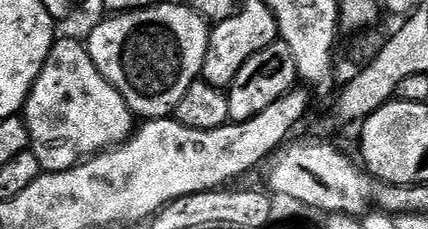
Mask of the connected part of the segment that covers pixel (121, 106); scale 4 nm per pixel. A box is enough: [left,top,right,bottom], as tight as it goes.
[22,39,134,172]

